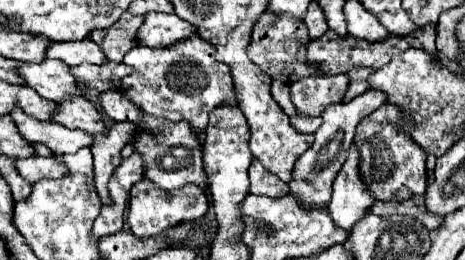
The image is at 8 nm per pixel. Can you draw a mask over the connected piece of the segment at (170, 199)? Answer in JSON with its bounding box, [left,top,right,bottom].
[127,181,207,237]

